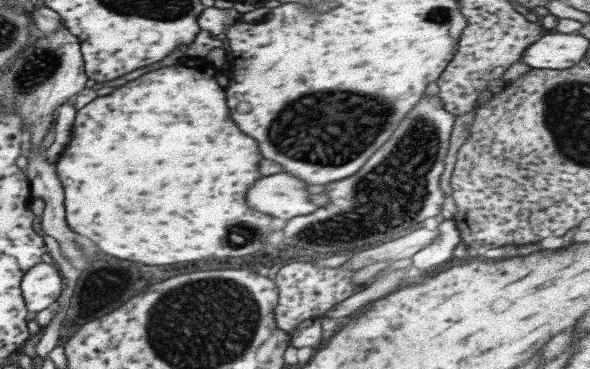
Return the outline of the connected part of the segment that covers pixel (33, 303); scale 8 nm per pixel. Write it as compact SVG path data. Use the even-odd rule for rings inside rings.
M36 263L30 267L20 281L21 297L30 317L48 308L62 290L61 275L55 264Z

